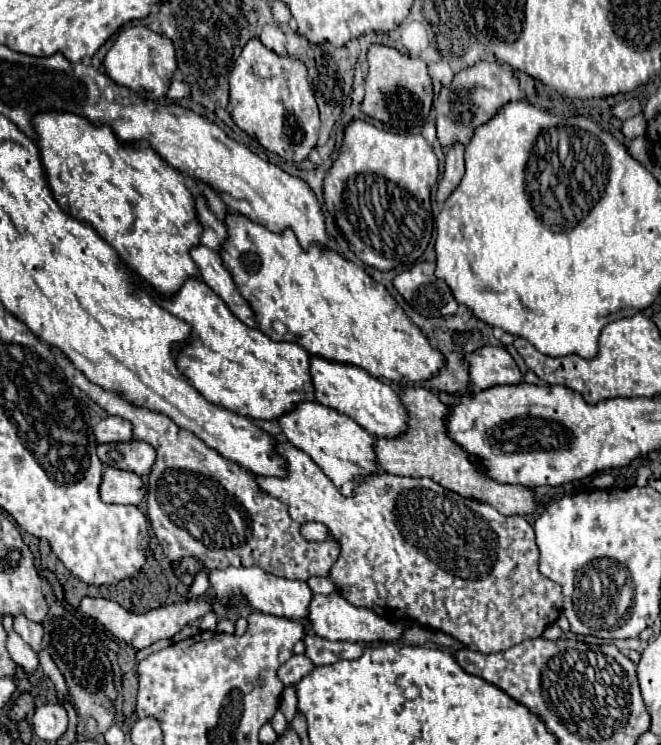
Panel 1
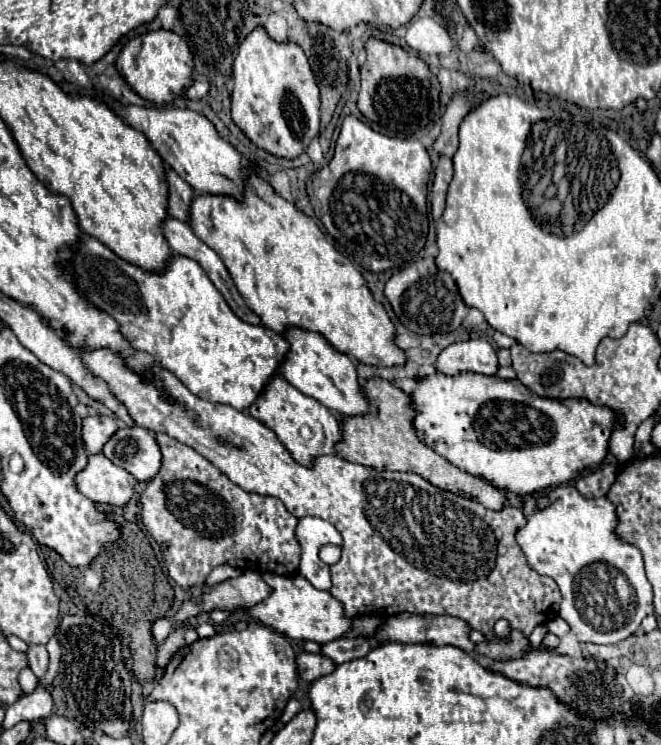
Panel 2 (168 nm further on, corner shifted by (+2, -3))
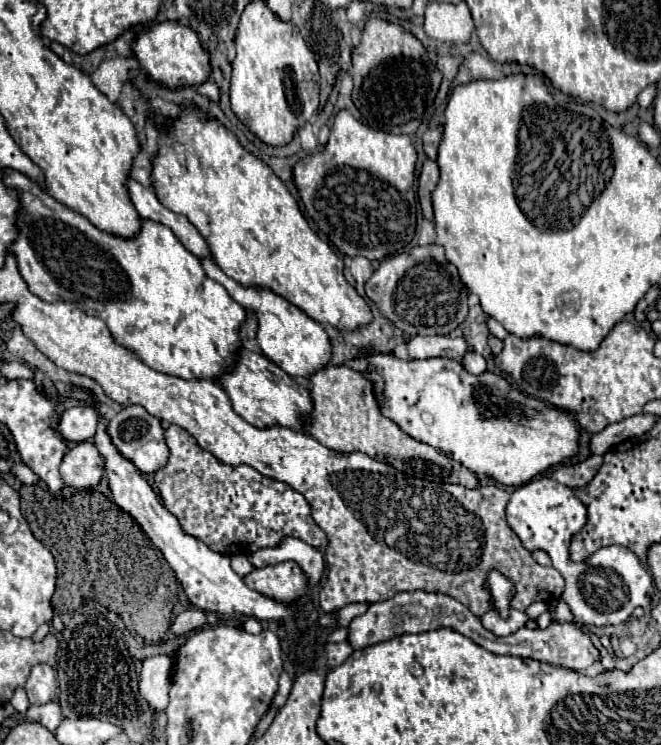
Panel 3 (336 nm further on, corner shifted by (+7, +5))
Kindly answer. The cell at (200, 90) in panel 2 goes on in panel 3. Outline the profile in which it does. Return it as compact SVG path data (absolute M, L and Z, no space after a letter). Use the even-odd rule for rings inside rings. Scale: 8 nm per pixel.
M205 81L203 85L199 85L199 89L197 89L201 95L205 95L205 97L209 97L211 101L219 101L219 87L217 87L217 83L215 81Z

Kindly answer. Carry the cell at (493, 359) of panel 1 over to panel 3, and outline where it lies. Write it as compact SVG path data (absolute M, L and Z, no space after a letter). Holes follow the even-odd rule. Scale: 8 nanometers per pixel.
M415 335L407 341L407 353L413 359L429 359L429 357L449 357L461 359L467 351L467 341L463 337L449 337L449 335Z

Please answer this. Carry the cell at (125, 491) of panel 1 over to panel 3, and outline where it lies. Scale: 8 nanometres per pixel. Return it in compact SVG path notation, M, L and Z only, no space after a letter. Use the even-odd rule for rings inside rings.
M91 441L75 443L63 457L61 477L73 489L93 489L103 475L103 457Z

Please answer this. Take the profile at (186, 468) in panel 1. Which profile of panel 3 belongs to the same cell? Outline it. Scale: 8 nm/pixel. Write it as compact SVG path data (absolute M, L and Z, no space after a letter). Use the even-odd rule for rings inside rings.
M169 425L169 429L165 431L165 439L171 457L169 463L155 473L153 487L159 491L163 505L179 519L185 533L201 539L209 549L223 555L249 555L263 547L277 547L285 535L299 537L317 547L317 539L323 537L323 531L313 521L311 507L299 491L291 489L283 481L261 475L249 465L223 465L213 453L207 453L207 449L199 449L197 441L179 425Z

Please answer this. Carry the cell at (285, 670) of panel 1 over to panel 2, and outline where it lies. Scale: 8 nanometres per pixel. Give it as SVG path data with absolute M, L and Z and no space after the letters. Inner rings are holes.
M300 653L298 659L296 659L296 665L298 665L298 675L300 679L312 683L316 681L318 677L324 677L328 673L334 671L334 663L330 659L326 659L324 655L320 653Z

